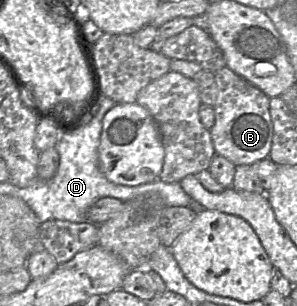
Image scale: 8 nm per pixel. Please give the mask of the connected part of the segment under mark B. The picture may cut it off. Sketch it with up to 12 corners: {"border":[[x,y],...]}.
{"border":[[226,65],[215,72],[216,155],[266,159],[270,98]]}

